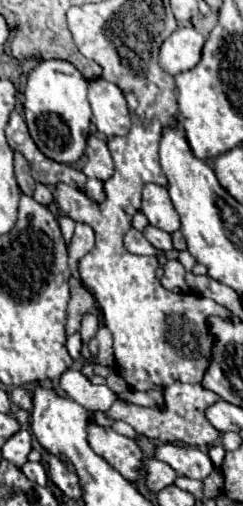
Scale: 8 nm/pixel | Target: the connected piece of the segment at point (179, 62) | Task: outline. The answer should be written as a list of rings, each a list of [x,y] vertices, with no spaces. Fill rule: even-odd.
[[[180,27],[160,47],[160,65],[166,73],[182,73],[192,69],[202,55],[206,37],[194,27]]]

